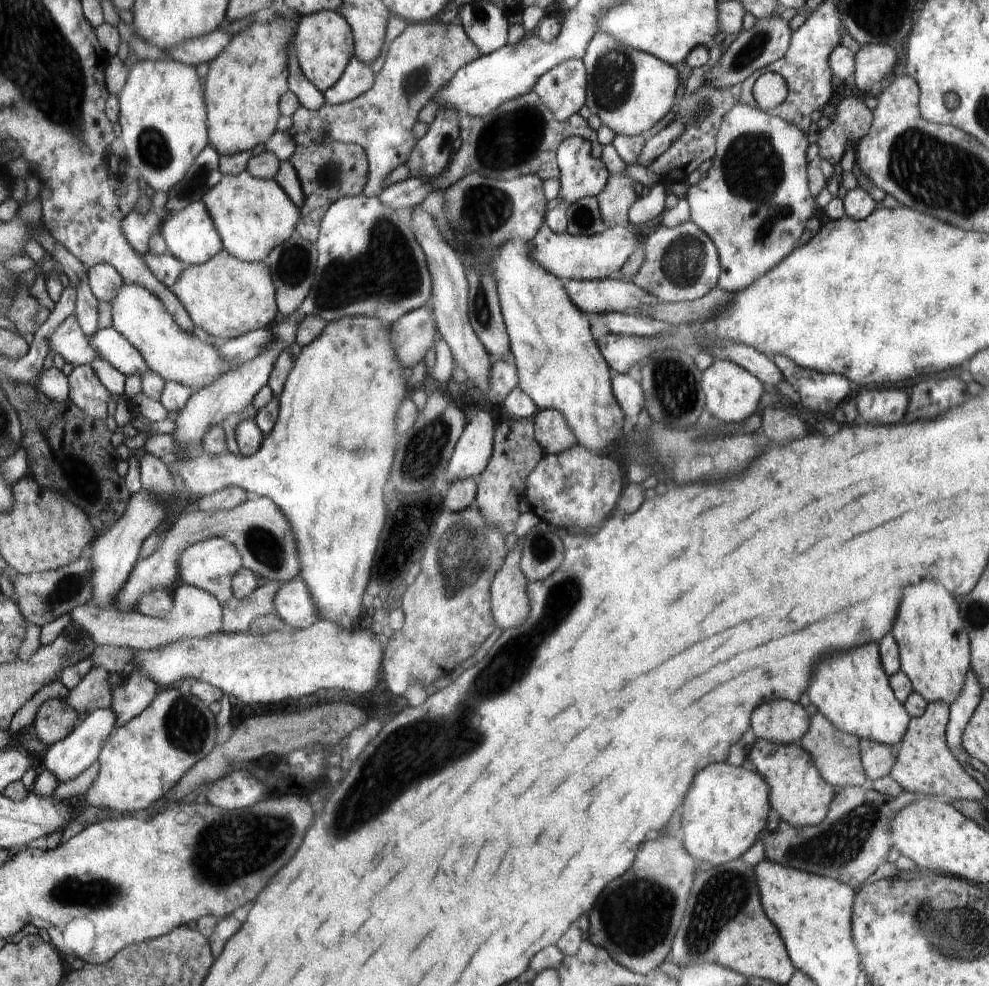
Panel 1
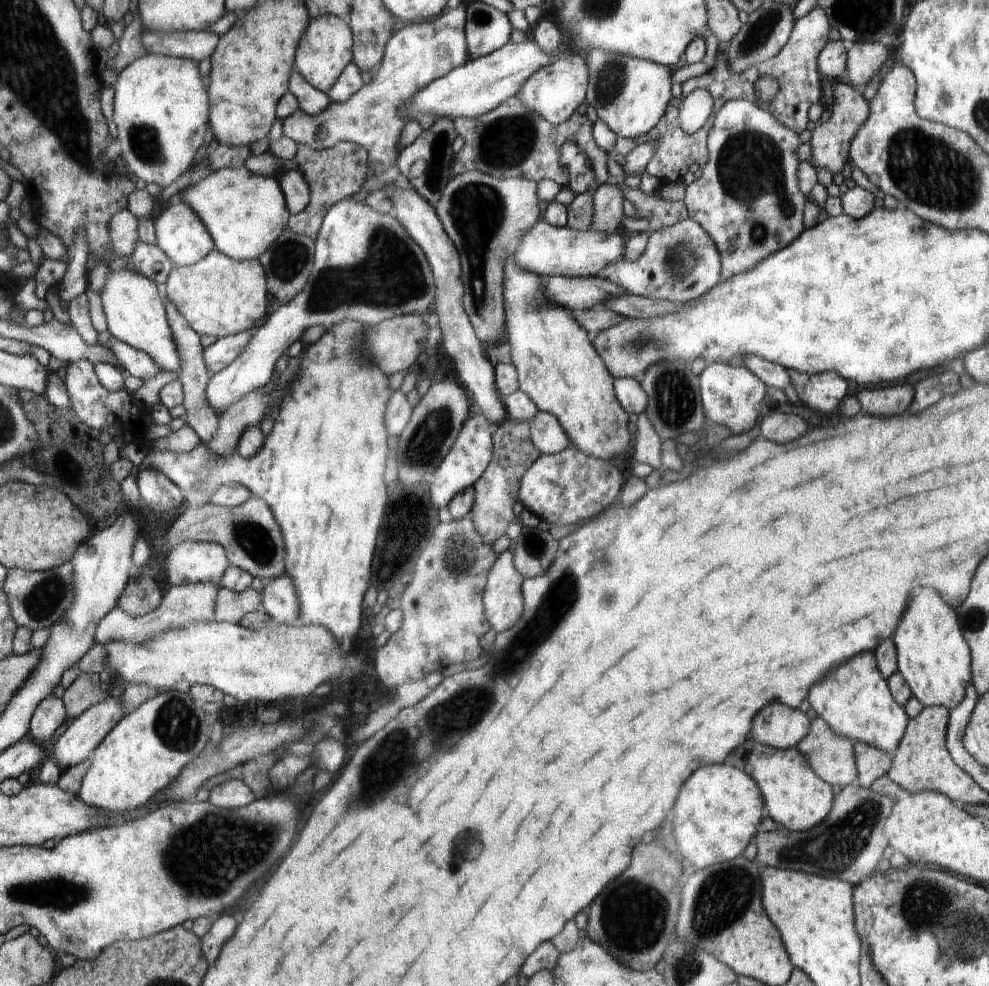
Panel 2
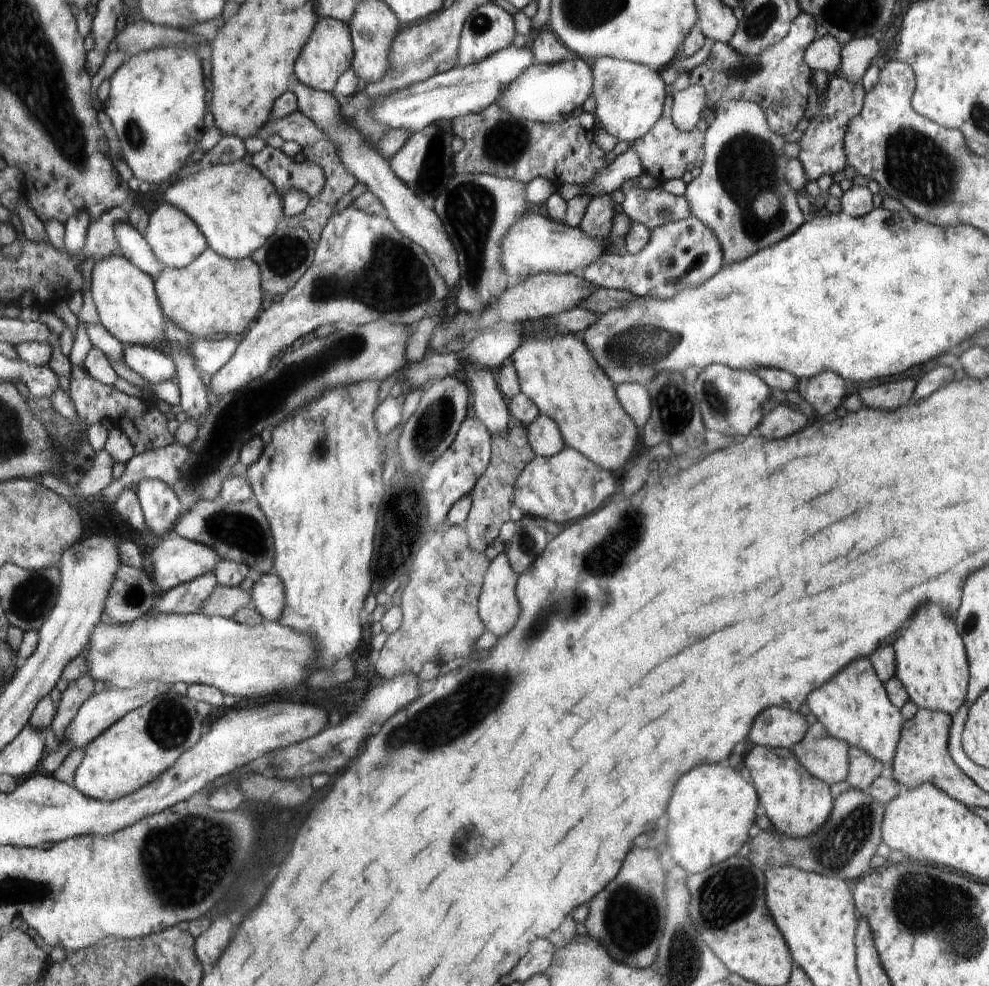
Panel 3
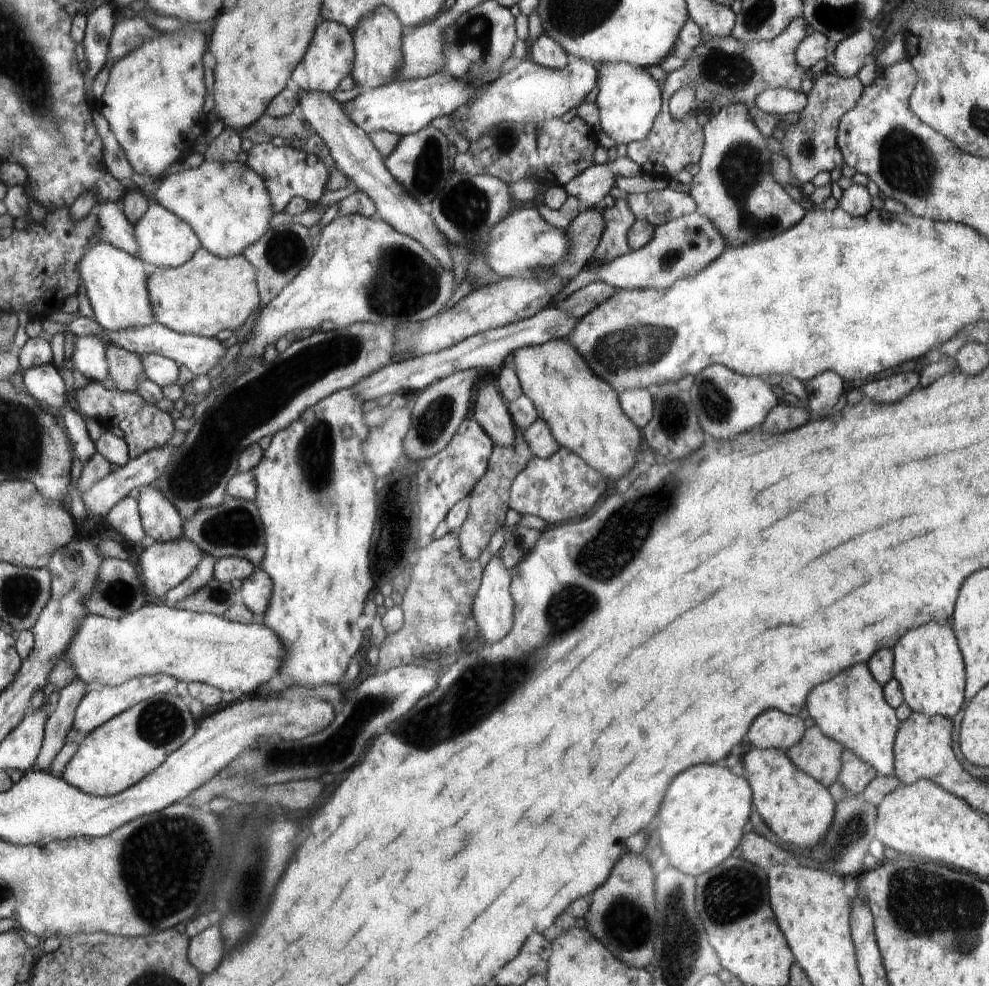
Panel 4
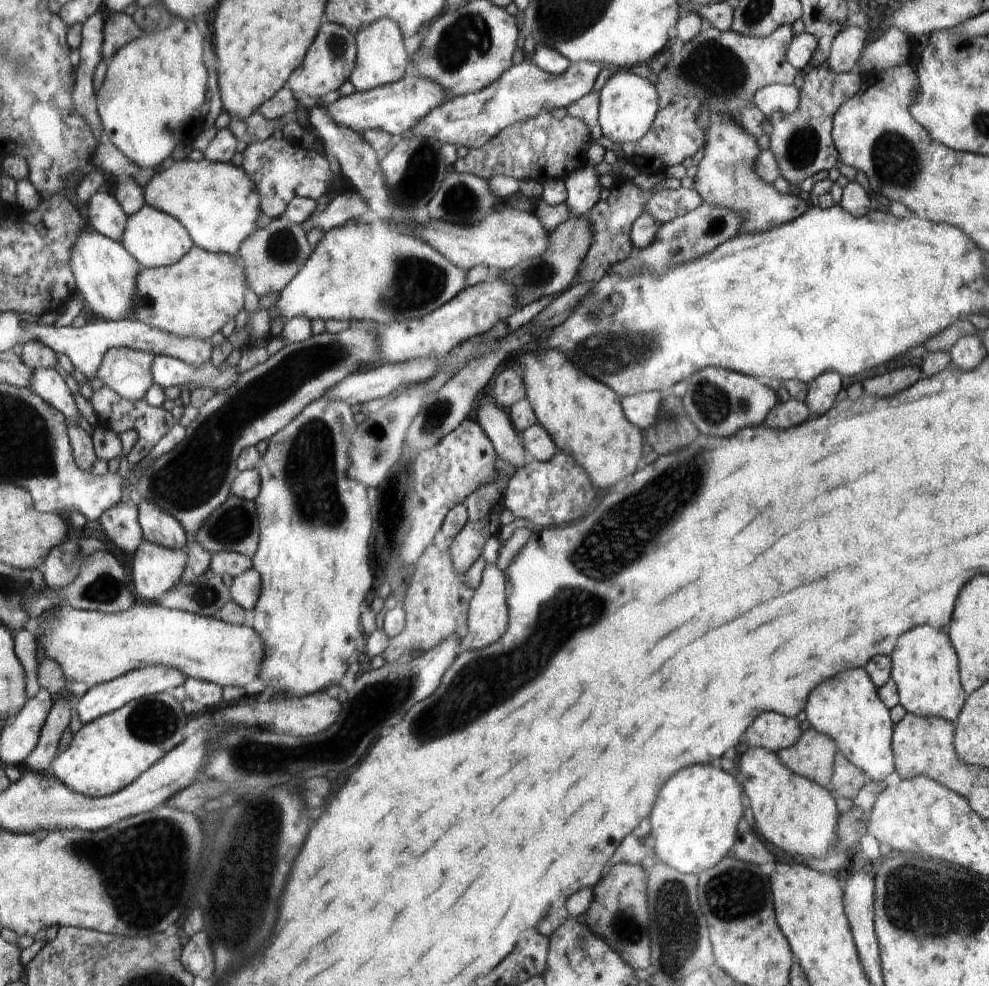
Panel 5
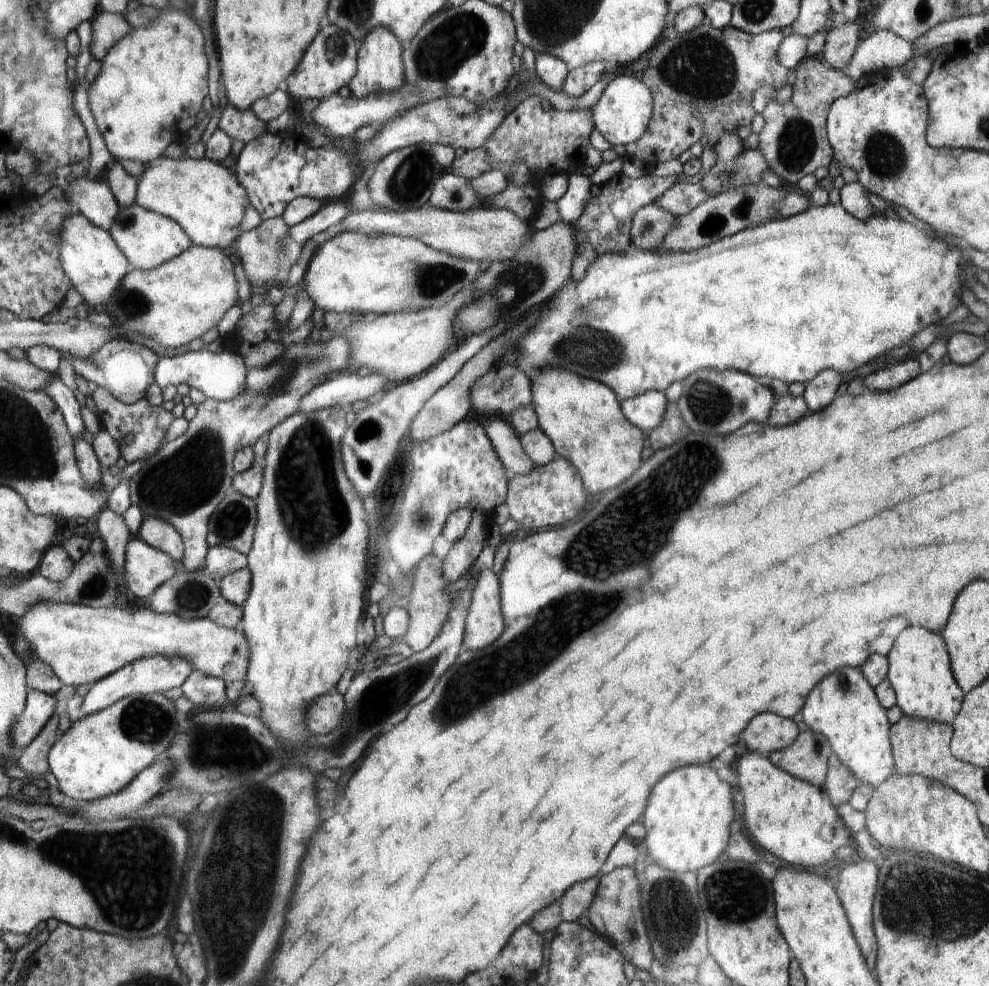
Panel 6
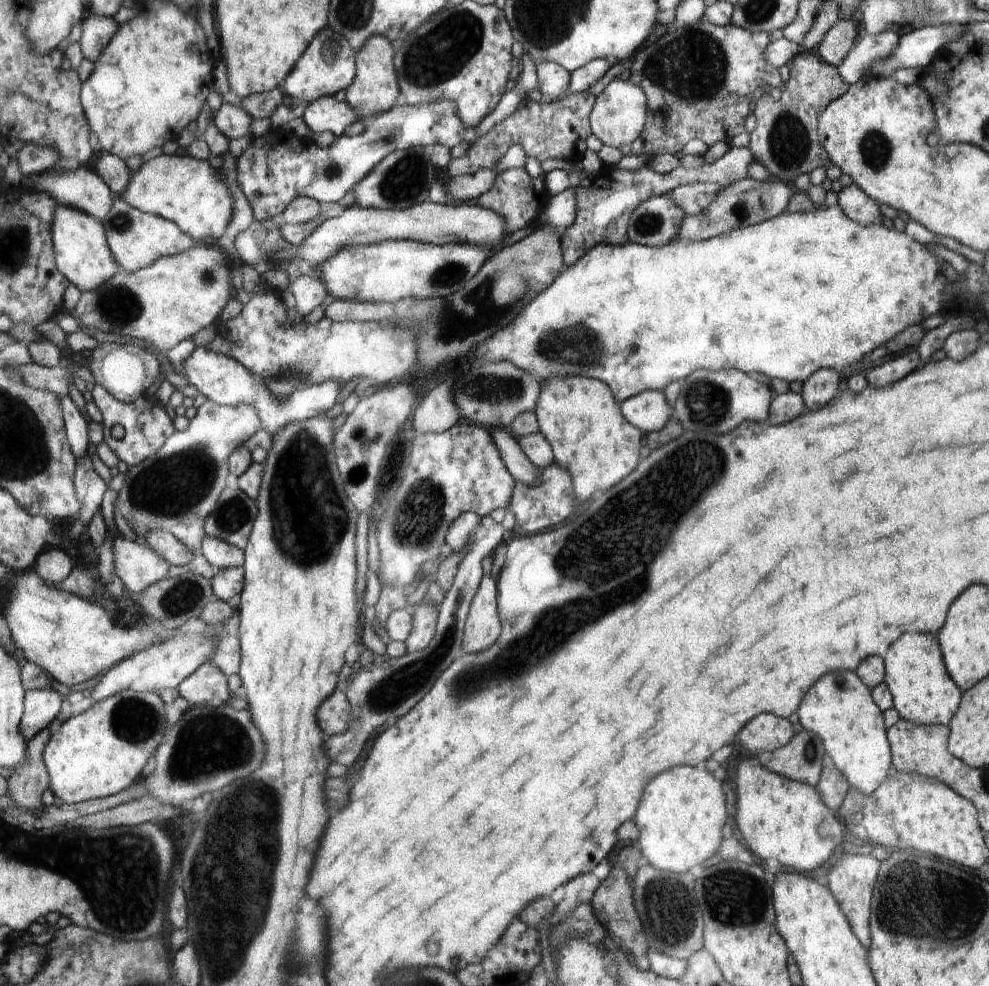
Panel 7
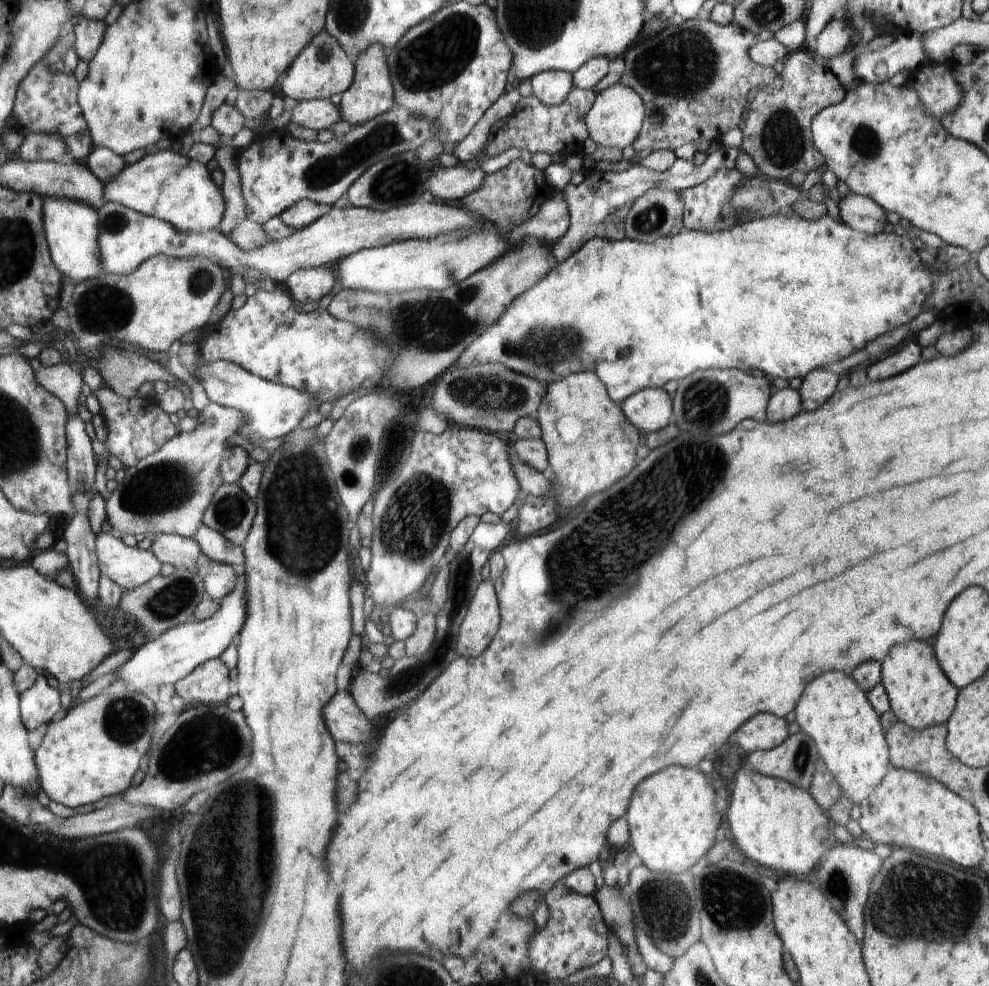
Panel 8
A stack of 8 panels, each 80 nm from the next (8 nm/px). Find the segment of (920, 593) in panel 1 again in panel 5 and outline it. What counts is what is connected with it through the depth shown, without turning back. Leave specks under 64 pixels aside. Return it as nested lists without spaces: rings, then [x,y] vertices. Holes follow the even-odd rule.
[[[918,626],[896,642],[890,680],[896,683],[899,704],[908,713],[921,717],[938,717],[955,723],[967,697],[961,683],[957,652],[948,632],[940,628]]]

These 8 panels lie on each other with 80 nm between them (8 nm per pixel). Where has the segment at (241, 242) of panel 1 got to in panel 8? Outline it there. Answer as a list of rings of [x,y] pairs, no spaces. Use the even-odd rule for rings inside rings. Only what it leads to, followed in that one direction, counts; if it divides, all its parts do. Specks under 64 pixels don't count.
[[[159,151],[155,154],[144,156],[140,161],[132,165],[126,165],[123,171],[112,178],[112,182],[105,186],[105,202],[117,202],[127,206],[136,212],[159,218],[160,220],[172,223],[183,231],[208,232],[220,228],[220,220],[224,214],[224,198],[220,188],[210,178],[210,172],[204,163],[182,156],[182,152]]]

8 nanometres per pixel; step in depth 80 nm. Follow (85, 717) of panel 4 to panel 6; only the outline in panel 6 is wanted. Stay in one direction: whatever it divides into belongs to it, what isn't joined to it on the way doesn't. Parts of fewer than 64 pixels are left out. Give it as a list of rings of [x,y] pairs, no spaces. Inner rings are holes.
[[[146,657],[139,661],[127,664],[106,678],[96,681],[88,693],[83,697],[81,715],[83,717],[99,713],[106,707],[112,706],[121,698],[131,696],[134,693],[164,693],[166,690],[182,686],[192,674],[194,666],[187,659],[178,657]]]

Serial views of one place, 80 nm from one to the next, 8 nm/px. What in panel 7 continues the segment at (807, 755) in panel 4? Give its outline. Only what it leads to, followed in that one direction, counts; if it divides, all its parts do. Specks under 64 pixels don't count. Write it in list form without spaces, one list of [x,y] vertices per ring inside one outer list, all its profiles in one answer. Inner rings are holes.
[[[801,730],[782,749],[756,754],[756,760],[767,769],[810,786],[819,784],[825,758],[822,739],[806,730]]]

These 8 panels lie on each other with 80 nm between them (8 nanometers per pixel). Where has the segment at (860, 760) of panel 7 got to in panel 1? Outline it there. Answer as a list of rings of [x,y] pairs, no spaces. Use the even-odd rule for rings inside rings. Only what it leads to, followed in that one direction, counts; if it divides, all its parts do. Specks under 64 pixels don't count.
[[[862,644],[838,654],[826,656],[816,666],[807,693],[811,708],[820,711],[840,730],[887,745],[900,744],[910,728],[911,715],[895,697],[890,676],[886,674],[878,656],[878,644]]]

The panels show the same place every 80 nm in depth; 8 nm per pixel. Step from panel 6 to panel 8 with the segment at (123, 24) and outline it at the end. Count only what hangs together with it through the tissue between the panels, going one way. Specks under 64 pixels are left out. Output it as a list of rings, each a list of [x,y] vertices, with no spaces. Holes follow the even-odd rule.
[[[84,16],[77,17],[75,22],[76,42],[73,46],[79,58],[88,63],[102,44],[107,26],[105,22]]]

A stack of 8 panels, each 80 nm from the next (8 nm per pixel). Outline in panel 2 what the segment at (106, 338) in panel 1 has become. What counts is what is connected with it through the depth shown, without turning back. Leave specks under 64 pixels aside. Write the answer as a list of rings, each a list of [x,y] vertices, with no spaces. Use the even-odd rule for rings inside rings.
[[[112,334],[107,340],[107,347],[110,352],[129,375],[145,381],[154,378],[158,371],[162,371],[162,367],[146,351],[138,350],[136,347],[112,336]]]

